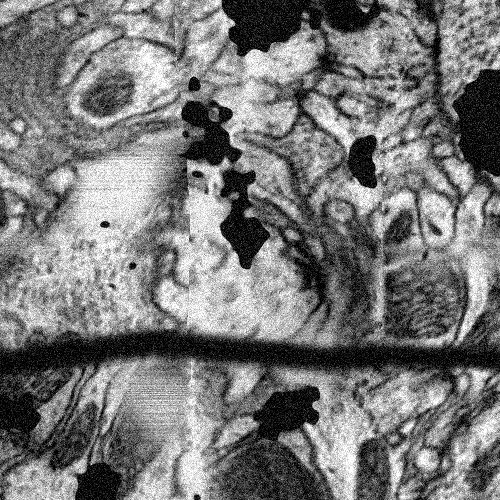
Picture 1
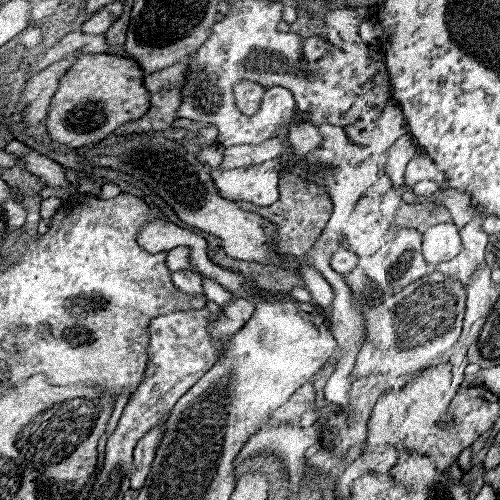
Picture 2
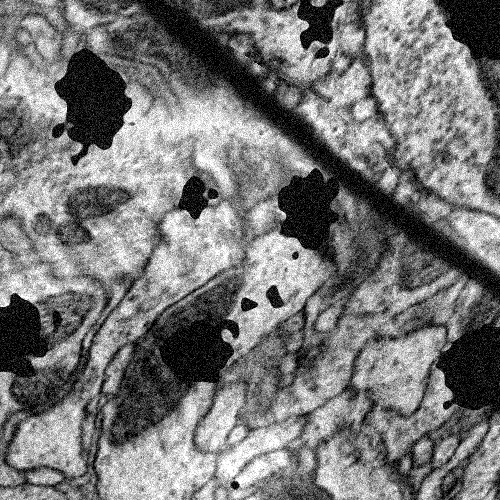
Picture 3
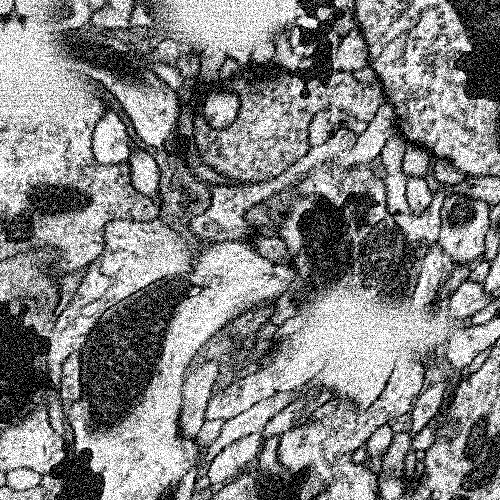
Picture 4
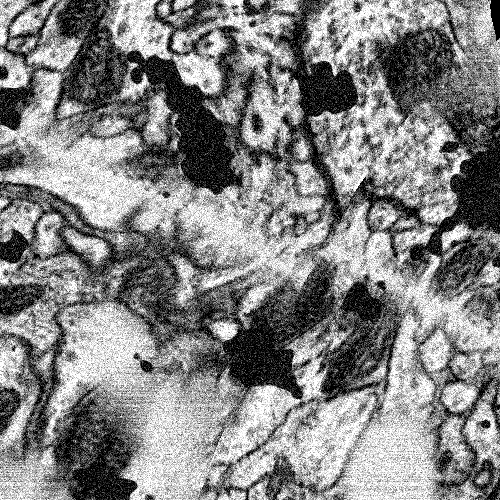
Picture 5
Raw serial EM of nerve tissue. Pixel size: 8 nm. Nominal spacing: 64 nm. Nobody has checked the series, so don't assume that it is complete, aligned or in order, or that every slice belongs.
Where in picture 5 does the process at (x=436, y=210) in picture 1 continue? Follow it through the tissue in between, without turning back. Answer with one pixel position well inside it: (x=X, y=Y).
(x=379, y=250)

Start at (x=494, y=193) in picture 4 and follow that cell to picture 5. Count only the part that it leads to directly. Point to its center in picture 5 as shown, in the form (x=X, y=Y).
(x=447, y=237)

